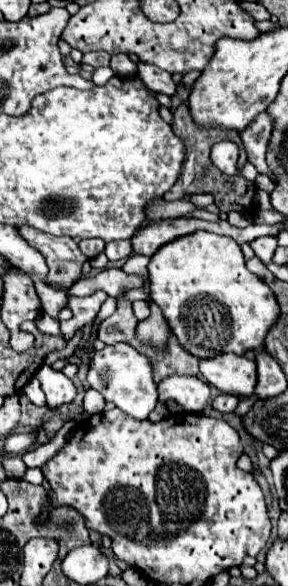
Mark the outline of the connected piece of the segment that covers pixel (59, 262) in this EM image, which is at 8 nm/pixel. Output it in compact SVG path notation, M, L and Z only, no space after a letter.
M19 227L19 235L47 259L49 287L69 289L79 281L87 257L71 237L53 237L43 231L33 231L33 227Z

